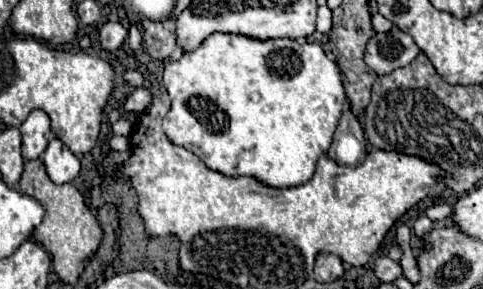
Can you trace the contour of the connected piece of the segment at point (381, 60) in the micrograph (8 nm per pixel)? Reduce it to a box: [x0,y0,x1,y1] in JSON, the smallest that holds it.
[365,28,419,76]

